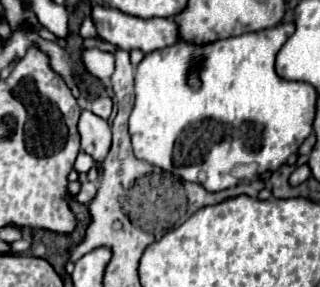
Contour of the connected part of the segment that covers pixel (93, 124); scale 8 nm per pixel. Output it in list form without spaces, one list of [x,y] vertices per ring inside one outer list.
[[[82,109],[78,121],[78,133],[80,133],[82,151],[92,155],[94,161],[102,161],[112,141],[108,121],[94,115],[90,109]]]

